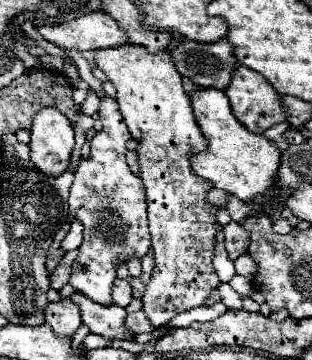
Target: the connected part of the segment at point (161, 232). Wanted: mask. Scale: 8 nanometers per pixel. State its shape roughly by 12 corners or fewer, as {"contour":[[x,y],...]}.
{"contour":[[97,50],[147,188],[159,328],[207,304],[207,142],[167,50]]}

